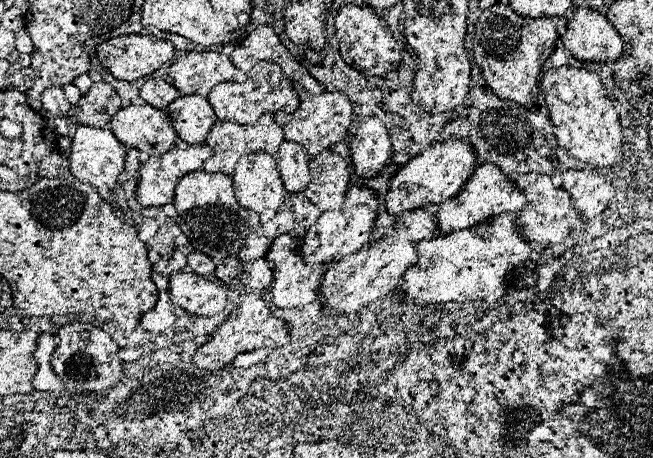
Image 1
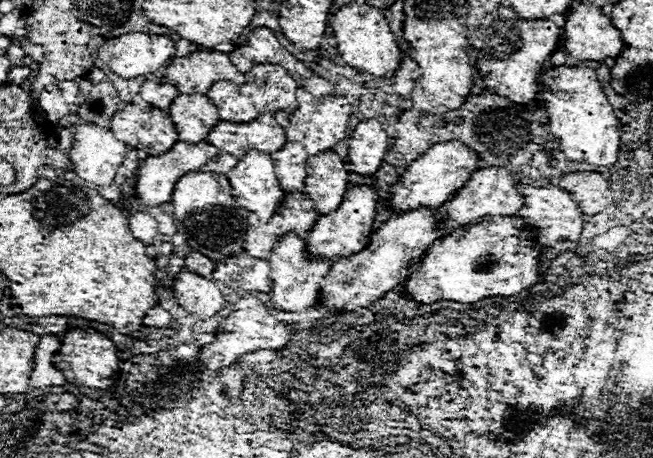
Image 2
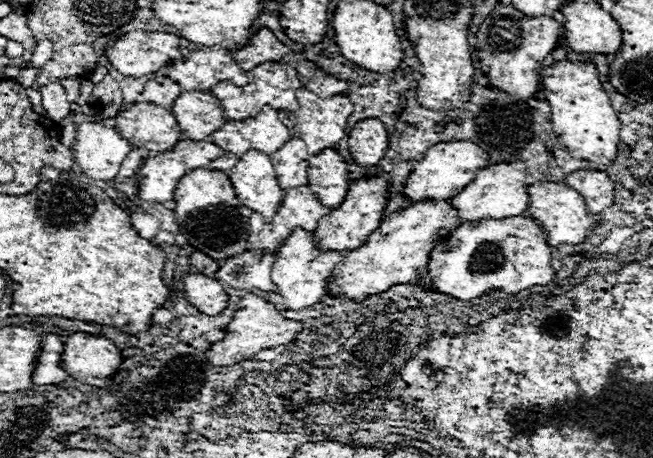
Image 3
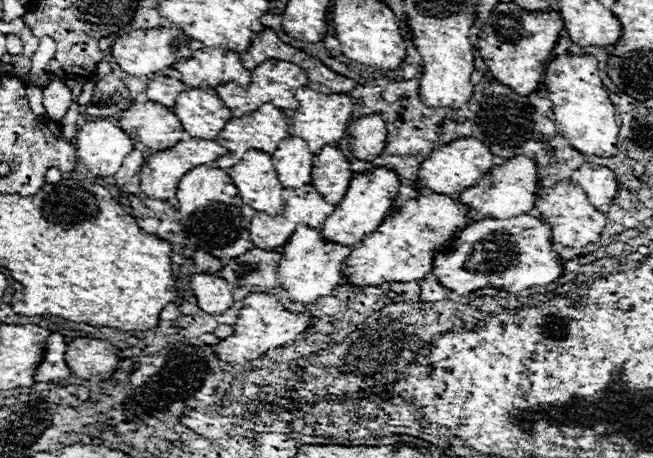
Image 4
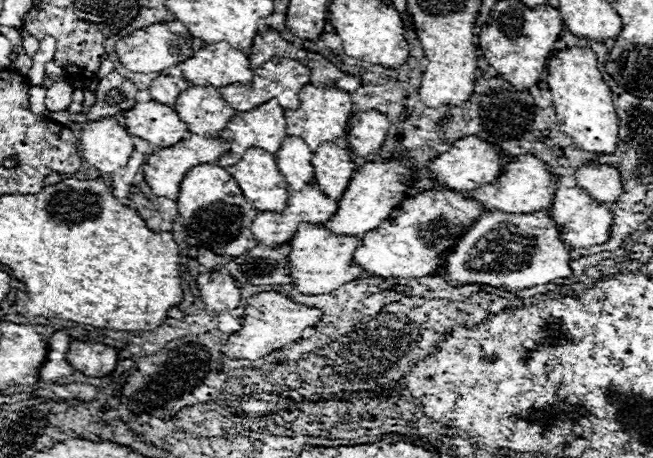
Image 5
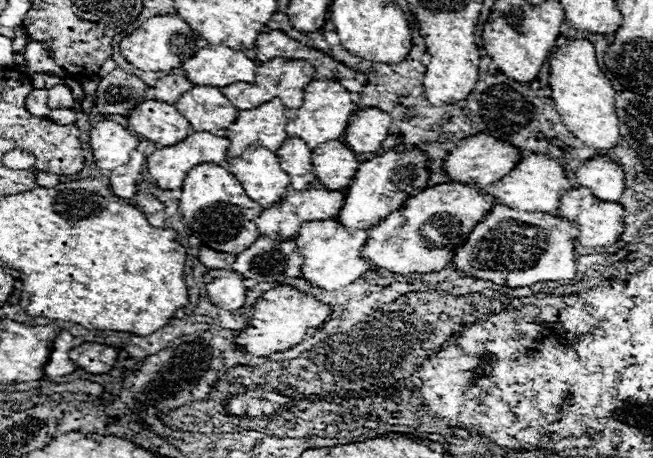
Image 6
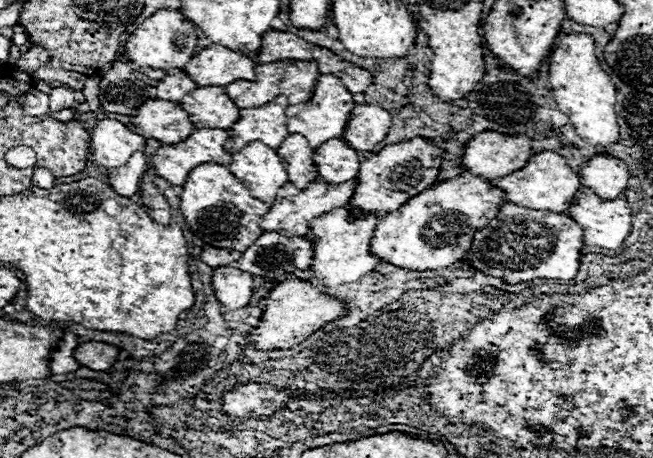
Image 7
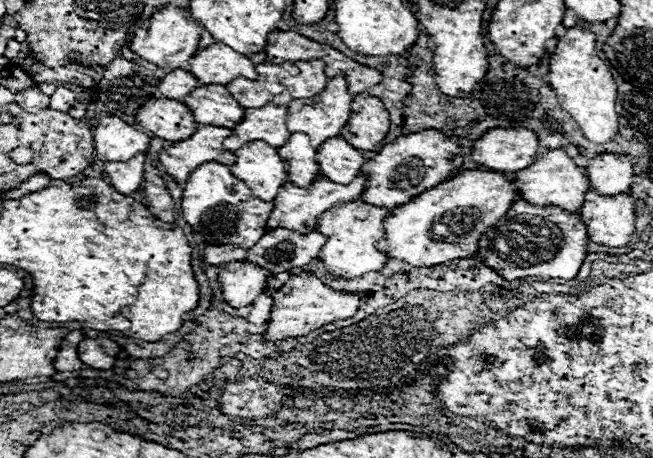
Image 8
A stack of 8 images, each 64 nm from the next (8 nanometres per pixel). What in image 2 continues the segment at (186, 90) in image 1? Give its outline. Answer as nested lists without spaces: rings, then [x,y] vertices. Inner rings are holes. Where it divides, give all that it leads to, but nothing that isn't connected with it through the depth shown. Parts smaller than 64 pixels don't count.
[[[192,50],[186,56],[174,56],[172,64],[166,68],[166,80],[170,84],[174,84],[180,92],[202,92],[202,94],[206,94],[210,90],[212,82],[224,80],[224,78],[232,80],[234,84],[244,84],[246,82],[244,72],[240,72],[236,68],[236,64],[232,64],[230,54],[220,52],[220,50],[208,50],[208,52]]]

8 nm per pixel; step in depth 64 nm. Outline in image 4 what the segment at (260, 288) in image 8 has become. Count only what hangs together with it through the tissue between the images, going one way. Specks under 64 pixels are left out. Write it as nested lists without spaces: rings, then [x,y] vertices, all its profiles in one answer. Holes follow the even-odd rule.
[[[194,274],[190,278],[192,292],[198,300],[200,310],[208,314],[224,314],[234,304],[232,284],[228,284],[222,276],[214,274]]]

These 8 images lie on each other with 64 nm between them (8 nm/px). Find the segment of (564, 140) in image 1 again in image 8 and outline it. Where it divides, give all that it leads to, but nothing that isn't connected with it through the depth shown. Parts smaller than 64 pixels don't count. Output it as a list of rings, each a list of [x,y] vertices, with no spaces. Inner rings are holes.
[[[578,26],[566,28],[564,36],[558,38],[556,50],[550,54],[548,84],[556,92],[560,106],[578,122],[582,134],[590,142],[604,144],[616,136],[618,132],[618,114],[614,110],[616,82],[604,60],[600,60],[596,54],[594,32]]]

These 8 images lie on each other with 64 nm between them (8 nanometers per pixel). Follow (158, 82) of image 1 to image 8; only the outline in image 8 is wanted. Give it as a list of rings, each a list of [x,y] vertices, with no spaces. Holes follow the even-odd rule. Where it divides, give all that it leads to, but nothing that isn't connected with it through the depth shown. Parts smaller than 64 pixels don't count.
[[[172,70],[170,74],[166,74],[158,86],[158,90],[162,92],[162,96],[172,98],[172,100],[182,100],[188,92],[192,92],[194,88],[198,88],[198,80],[186,72],[186,70]]]

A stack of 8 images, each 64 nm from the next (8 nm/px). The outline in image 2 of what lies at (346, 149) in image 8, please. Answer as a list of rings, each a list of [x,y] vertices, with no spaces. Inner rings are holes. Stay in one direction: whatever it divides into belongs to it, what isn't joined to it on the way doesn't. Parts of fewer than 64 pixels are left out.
[[[328,150],[316,156],[308,156],[306,172],[306,194],[312,196],[322,212],[336,210],[344,200],[344,192],[348,186],[348,170],[340,154]]]

